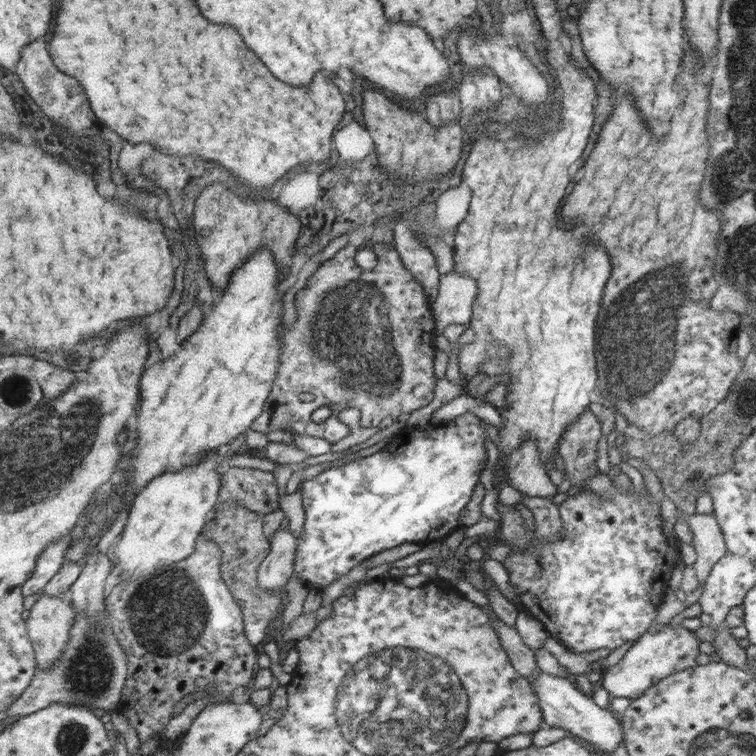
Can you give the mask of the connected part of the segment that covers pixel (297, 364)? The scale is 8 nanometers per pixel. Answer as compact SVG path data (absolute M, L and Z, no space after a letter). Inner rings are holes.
M353 232L348 244L336 252L336 254L330 259L322 261L317 270L307 279L306 285L301 290L298 290L295 295L294 304L297 310L298 318L294 323L294 326L292 326L290 330L286 330L286 334L284 334L287 346L284 352L280 354L282 374L280 374L280 372L276 373L276 378L274 378L274 388L272 388L270 398L266 400L264 414L260 414L260 418L256 418L256 420L254 420L254 424L252 424L254 431L262 432L267 435L272 430L287 429L294 434L324 438L324 440L327 440L330 444L334 444L338 442L338 440L342 440L342 438L346 438L346 436L350 434L350 426L338 420L338 414L344 408L358 408L358 410L360 410L360 414L358 416L359 425L362 426L362 428L370 428L378 426L378 424L382 422L384 416L390 415L393 418L397 418L400 415L406 416L406 414L411 413L413 410L424 407L424 405L426 405L428 400L432 397L432 387L434 381L436 380L433 367L434 350L436 348L433 339L436 336L436 325L433 323L433 314L431 311L432 302L428 300L429 296L426 296L426 292L424 287L420 285L420 281L418 281L418 279L414 277L408 269L406 269L406 265L402 262L401 254L398 253L398 250L396 250L394 242L373 242L369 240L368 233ZM362 245L370 247L370 249L376 253L376 256L378 256L378 266L376 266L374 270L362 270L362 268L356 264L356 251L358 251ZM334 376L336 376L336 378L344 378L346 383L352 387L352 391L354 391L354 398L352 398L346 406L332 404L332 402L324 396L324 386L326 386L326 382L328 382L328 380L332 380ZM323 405L330 406L333 413L331 413L330 417L328 417L324 422L318 424L312 421L311 416L316 409Z

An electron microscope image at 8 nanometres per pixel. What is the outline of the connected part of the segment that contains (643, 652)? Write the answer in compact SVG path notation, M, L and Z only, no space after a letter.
M658 624L642 634L624 657L614 666L604 670L599 685L602 685L611 698L629 698L634 700L642 697L648 690L653 689L658 682L675 673L682 673L686 668L696 666L696 658L700 654L700 639L688 628L681 624Z

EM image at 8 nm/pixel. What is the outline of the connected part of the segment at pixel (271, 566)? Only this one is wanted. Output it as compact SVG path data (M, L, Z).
M278 529L272 536L271 542L273 543L273 549L270 550L270 555L266 558L266 561L262 562L259 570L259 582L261 582L261 587L265 588L265 590L284 591L285 585L295 574L294 560L297 552L297 538L290 529Z

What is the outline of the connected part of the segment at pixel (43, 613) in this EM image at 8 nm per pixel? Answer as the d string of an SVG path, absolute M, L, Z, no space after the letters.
M44 593L40 600L33 606L31 617L28 620L29 631L37 651L37 660L40 667L48 669L48 667L52 667L54 663L58 663L62 659L66 647L70 645L77 616L75 603L71 595L68 594L58 597L58 595Z

